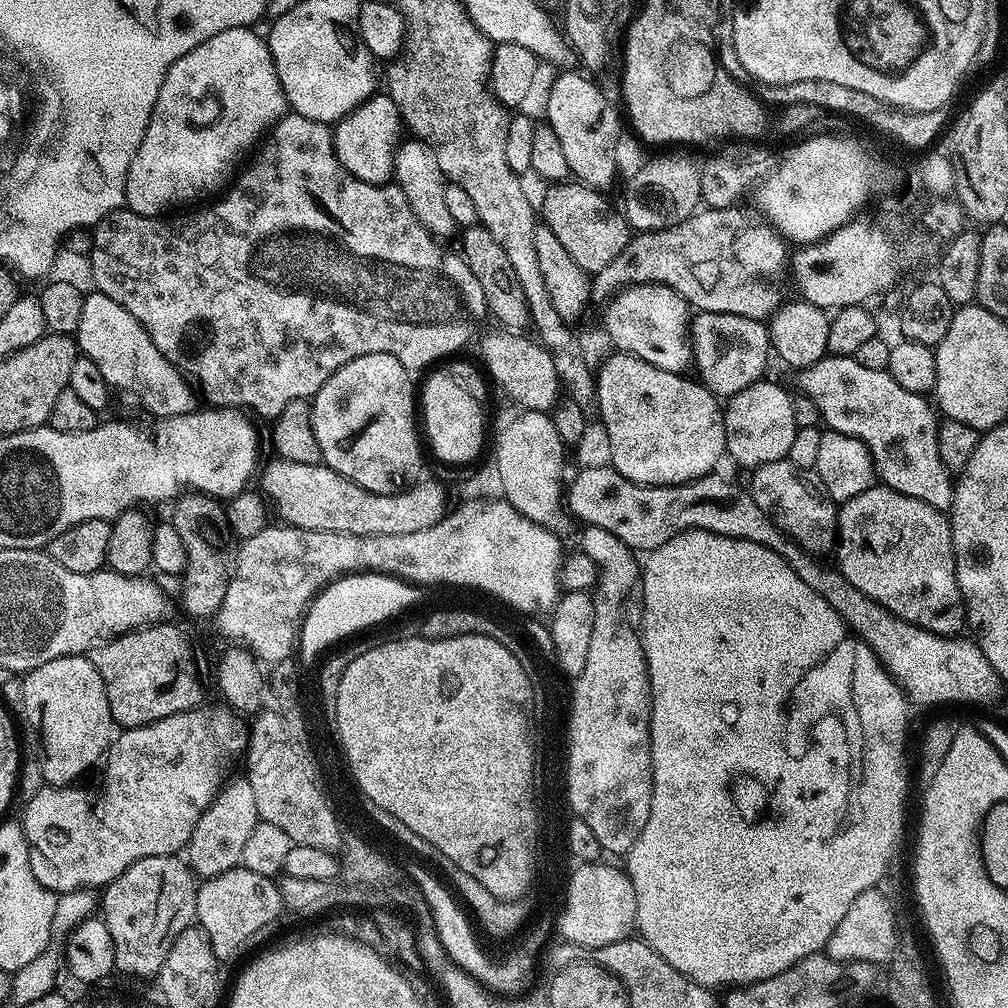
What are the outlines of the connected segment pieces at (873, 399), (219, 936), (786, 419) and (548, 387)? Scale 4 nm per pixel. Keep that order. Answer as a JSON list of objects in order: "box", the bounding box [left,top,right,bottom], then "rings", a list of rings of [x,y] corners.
[{"box":[799,356,956,510],"rings":[[[823,356],[821,360],[814,362],[814,366],[803,369],[799,376],[800,384],[804,387],[801,388],[803,395],[814,398],[814,406],[818,406],[821,421],[831,431],[841,432],[866,445],[872,456],[875,475],[883,487],[893,488],[941,510],[951,509],[956,485],[953,473],[948,471],[946,462],[942,460],[938,446],[938,412],[927,395],[902,390],[902,386],[894,382],[887,370],[870,370],[867,366],[861,366],[852,356]]]},{"box":[196,866,285,962],"rings":[[[237,866],[228,872],[205,879],[196,889],[196,920],[199,927],[208,935],[210,946],[221,962],[232,960],[244,948],[247,940],[252,940],[267,924],[272,924],[280,916],[280,910],[285,907],[281,889],[277,881],[270,876],[254,874],[254,870]]]},{"box":[722,378,797,470],"rings":[[[771,378],[757,380],[755,384],[746,386],[746,390],[738,390],[738,394],[727,397],[722,408],[727,455],[745,464],[748,470],[757,468],[759,464],[785,459],[797,429],[792,397],[791,391],[787,392]]]},{"box":[483,330,562,413],"rings":[[[508,330],[501,332],[504,332],[501,336],[483,337],[483,363],[486,365],[487,375],[493,381],[496,379],[521,404],[521,409],[551,413],[562,396],[562,385],[558,378],[558,370],[554,370],[552,353],[535,339],[532,341],[524,336],[511,336],[508,333],[511,331]]]}]

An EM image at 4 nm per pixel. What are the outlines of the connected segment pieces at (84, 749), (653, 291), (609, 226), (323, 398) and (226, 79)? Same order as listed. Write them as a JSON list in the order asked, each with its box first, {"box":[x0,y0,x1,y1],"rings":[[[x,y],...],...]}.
[{"box":[22,655,114,786],"rings":[[[87,655],[63,656],[54,658],[54,662],[45,662],[30,670],[22,680],[22,697],[28,707],[28,720],[34,727],[40,728],[39,762],[42,766],[45,785],[72,786],[87,768],[92,768],[105,759],[114,739],[114,721],[110,714],[110,702],[106,698],[106,686],[102,674],[92,664]]]},{"box":[604,284,694,372],"rings":[[[634,284],[613,297],[606,311],[604,328],[619,351],[642,358],[667,372],[689,371],[687,368],[694,360],[690,316],[688,320],[690,305],[677,292],[661,284]]]},{"box":[542,182,630,274],"rings":[[[564,182],[549,188],[552,189],[544,200],[542,220],[550,230],[554,230],[554,235],[570,253],[570,258],[574,258],[574,262],[578,262],[578,266],[582,266],[582,270],[589,274],[614,262],[630,239],[630,229],[623,211],[617,205],[615,208],[597,189],[579,182]]]},{"box":[311,354,422,494],"rings":[[[366,354],[346,362],[346,366],[336,371],[311,397],[314,438],[318,438],[321,461],[350,482],[362,486],[362,490],[394,494],[401,491],[420,468],[422,436],[418,431],[418,396],[414,388],[412,392],[412,380],[408,376],[411,376],[409,369],[404,368],[398,358],[390,354]]]},{"box":[124,27,288,217],"rings":[[[251,27],[222,30],[190,50],[190,54],[182,54],[182,58],[170,66],[142,138],[142,146],[138,146],[138,154],[134,154],[134,162],[130,162],[124,191],[127,211],[163,217],[176,210],[171,208],[179,204],[200,200],[211,192],[219,193],[233,179],[236,163],[243,158],[244,151],[286,115],[288,100],[278,82],[267,39],[252,31],[256,30]]]}]

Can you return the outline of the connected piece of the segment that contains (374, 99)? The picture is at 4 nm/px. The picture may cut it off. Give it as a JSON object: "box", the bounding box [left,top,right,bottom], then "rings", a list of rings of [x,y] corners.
{"box":[335,94,402,184],"rings":[[[373,94],[335,125],[336,156],[344,169],[359,180],[383,184],[393,175],[392,164],[396,161],[396,149],[402,140],[400,128],[402,130],[400,111],[391,96]]]}

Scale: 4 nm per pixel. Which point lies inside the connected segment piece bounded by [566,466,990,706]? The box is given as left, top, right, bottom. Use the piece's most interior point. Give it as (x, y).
(932, 669)

